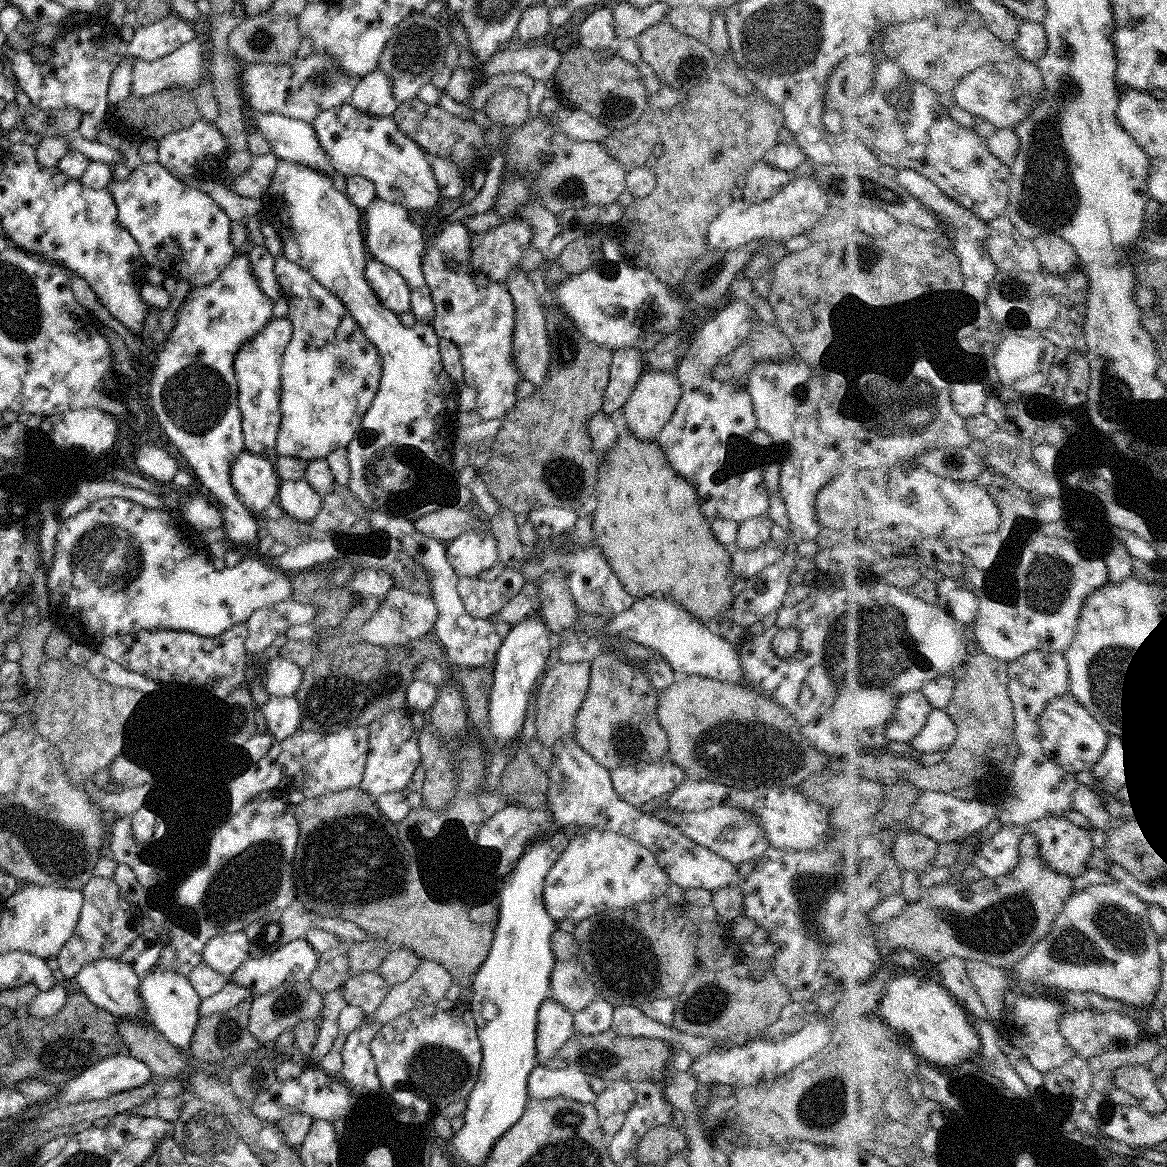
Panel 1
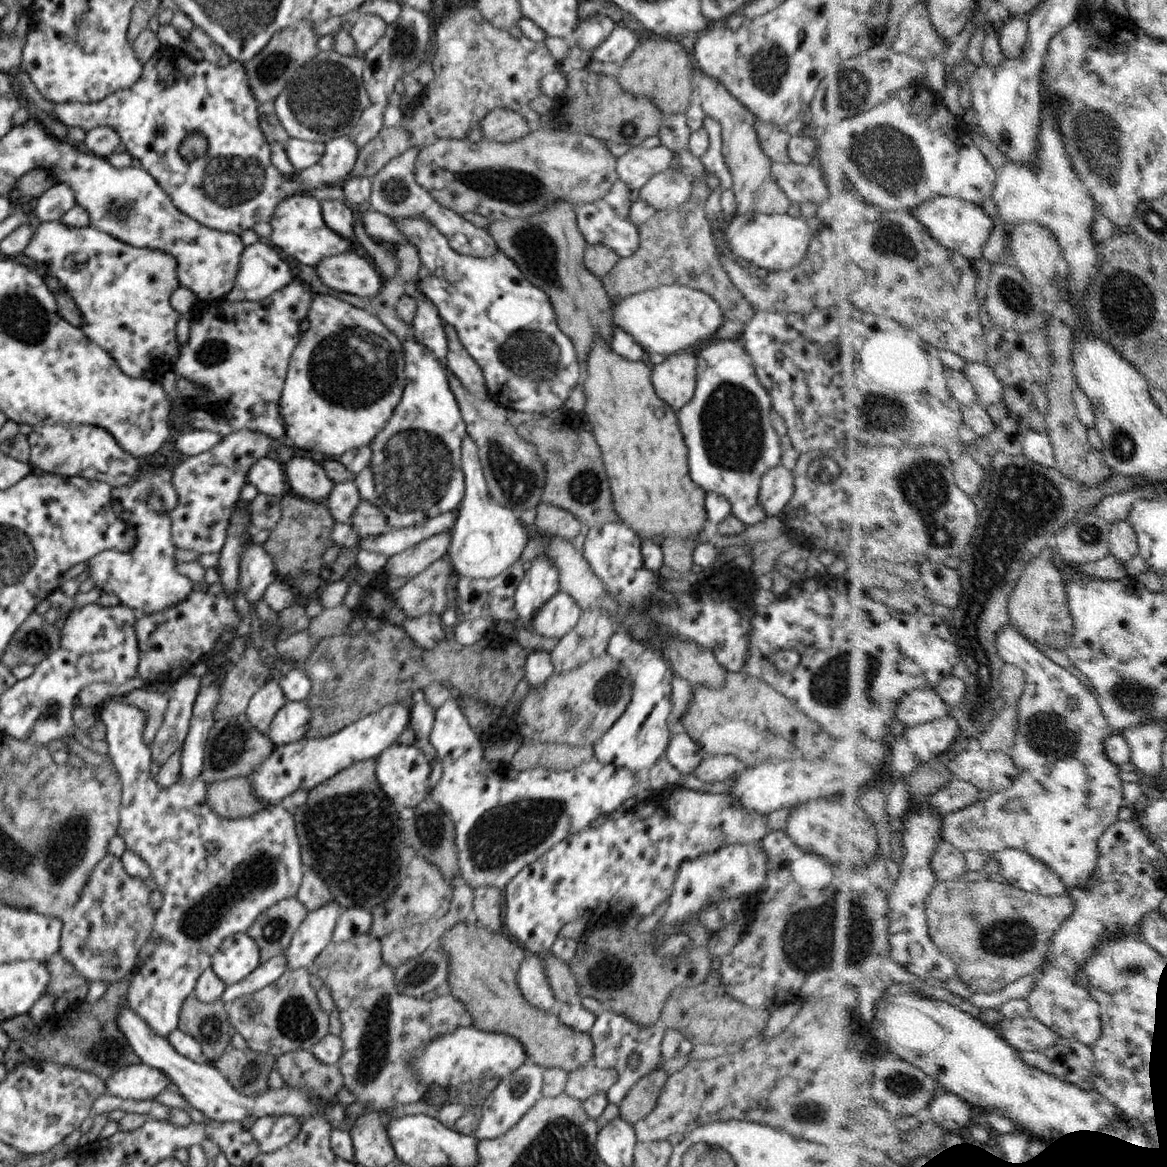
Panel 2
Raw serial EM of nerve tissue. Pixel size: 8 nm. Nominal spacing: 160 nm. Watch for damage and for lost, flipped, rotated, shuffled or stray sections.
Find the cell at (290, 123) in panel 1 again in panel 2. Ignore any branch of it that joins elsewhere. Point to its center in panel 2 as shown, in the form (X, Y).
(339, 218)

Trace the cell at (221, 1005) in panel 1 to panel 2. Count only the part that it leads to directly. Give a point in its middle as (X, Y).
(268, 972)

